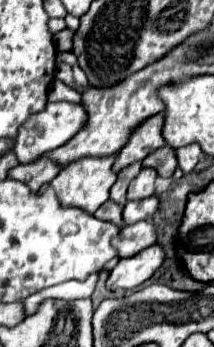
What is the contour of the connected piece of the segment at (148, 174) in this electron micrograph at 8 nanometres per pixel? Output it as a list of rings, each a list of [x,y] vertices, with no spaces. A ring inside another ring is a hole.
[[[150,168],[140,170],[140,174],[130,182],[126,198],[128,200],[144,200],[144,198],[150,198],[154,194],[154,180],[156,180],[156,176],[158,174],[154,174],[154,170],[150,170]]]

